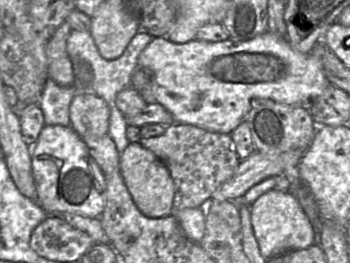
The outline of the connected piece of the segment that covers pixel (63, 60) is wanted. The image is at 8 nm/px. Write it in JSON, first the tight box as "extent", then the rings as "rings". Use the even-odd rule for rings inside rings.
{"extent":[46,22,75,87],"rings":[[[63,22],[54,31],[46,46],[48,76],[63,87],[75,83],[73,65],[67,53],[67,37],[71,31],[68,22]]]}

